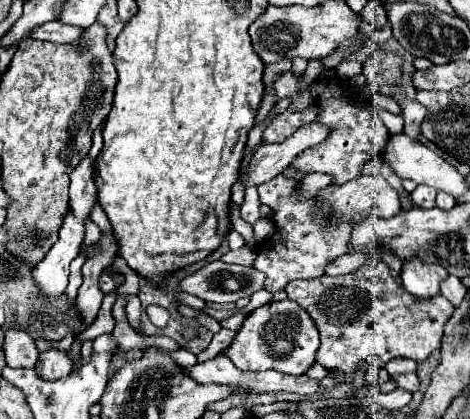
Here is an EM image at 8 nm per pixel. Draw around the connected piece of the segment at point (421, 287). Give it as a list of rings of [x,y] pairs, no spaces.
[[[418,259],[404,263],[400,279],[406,291],[416,299],[434,299],[440,295],[440,283],[448,277],[448,271],[442,265],[424,265]]]

